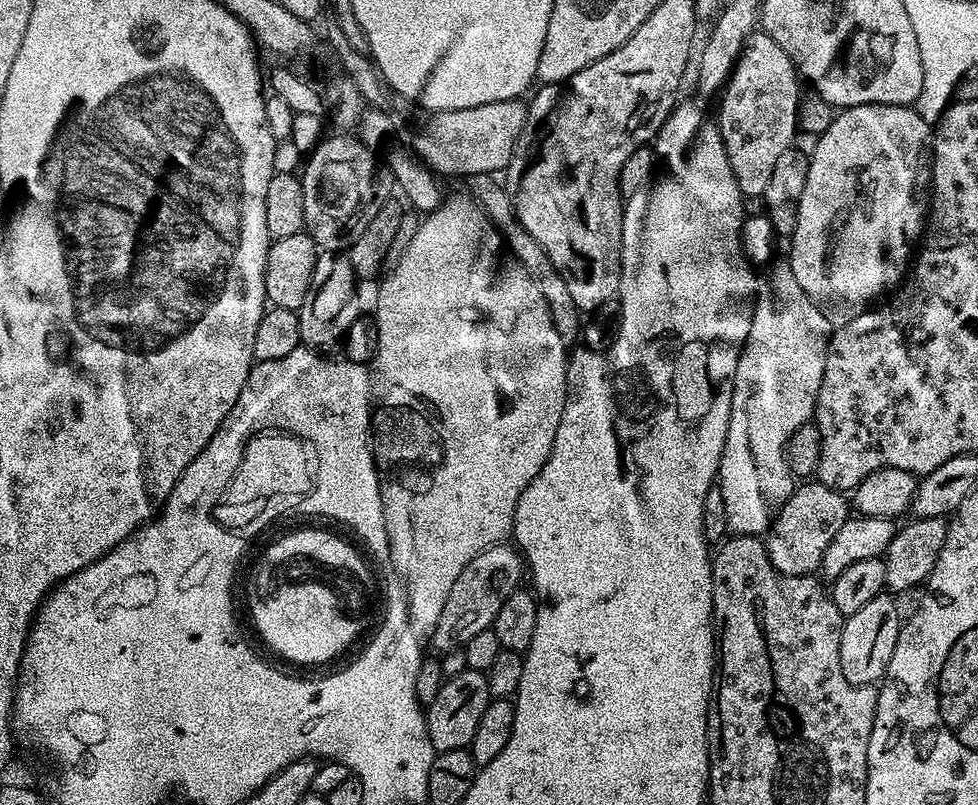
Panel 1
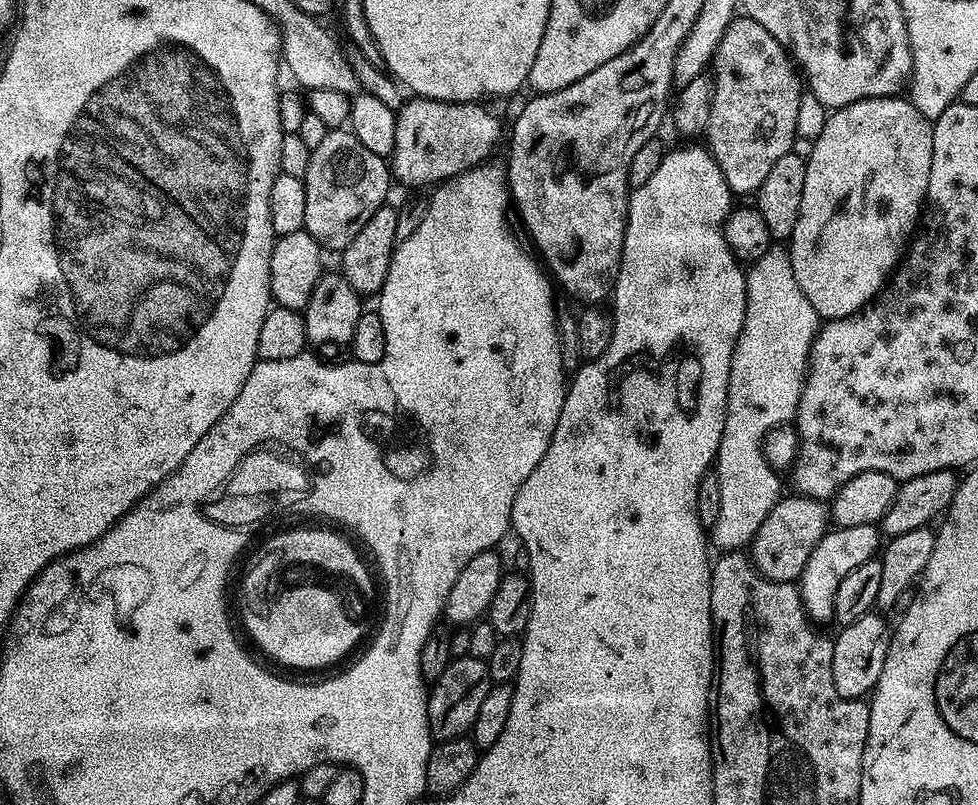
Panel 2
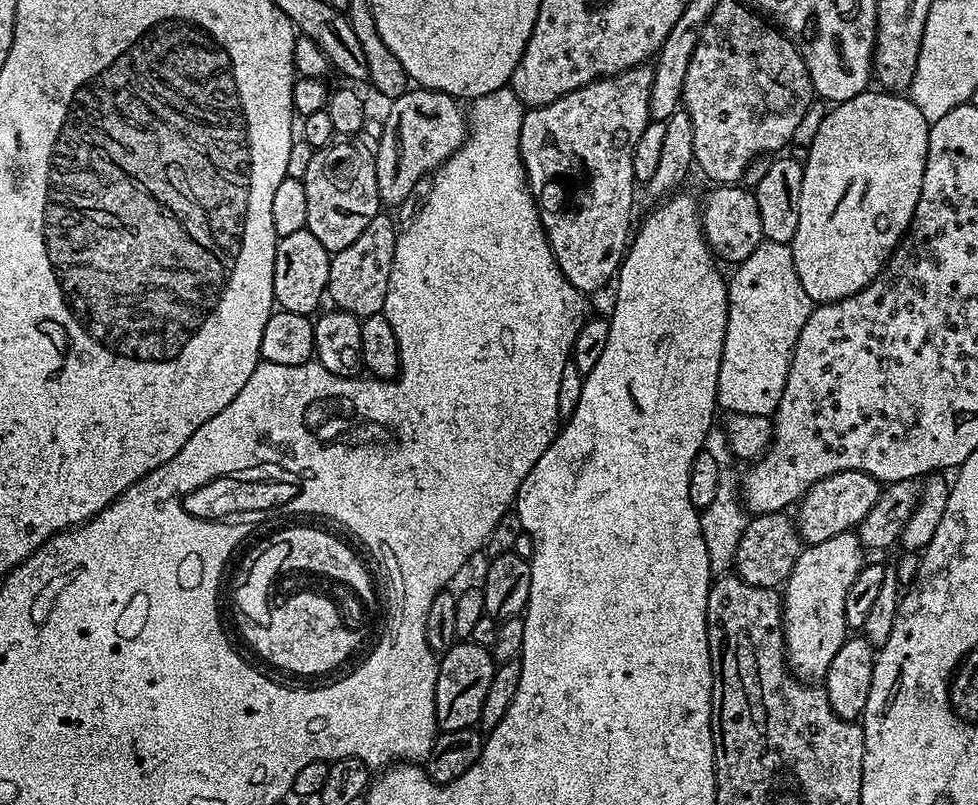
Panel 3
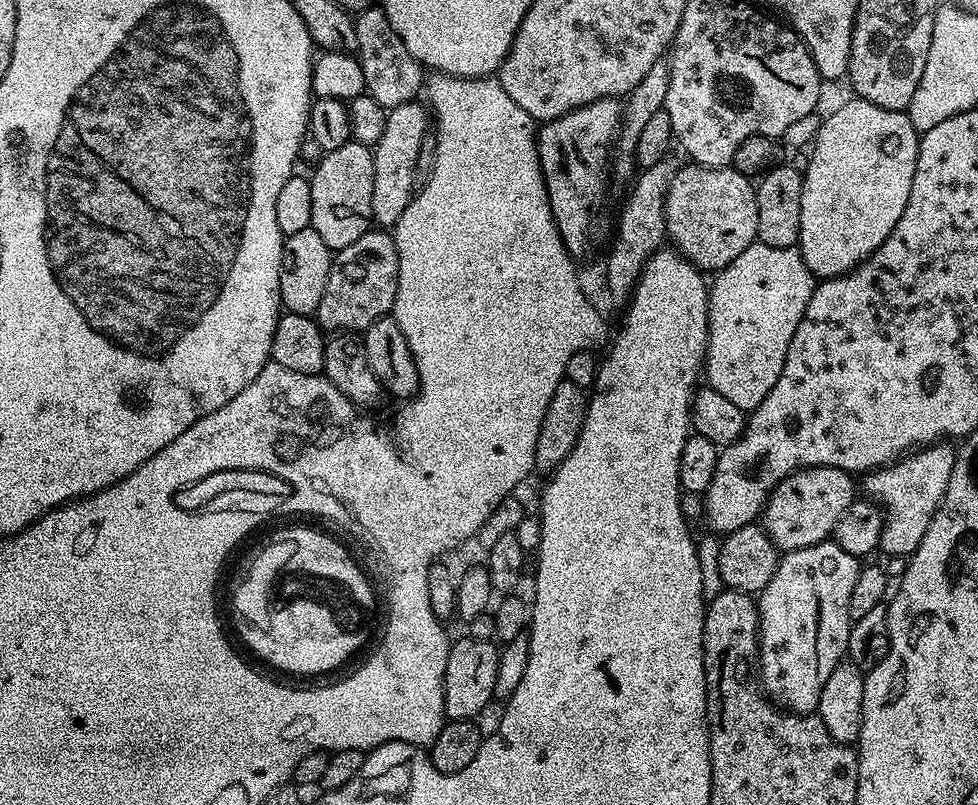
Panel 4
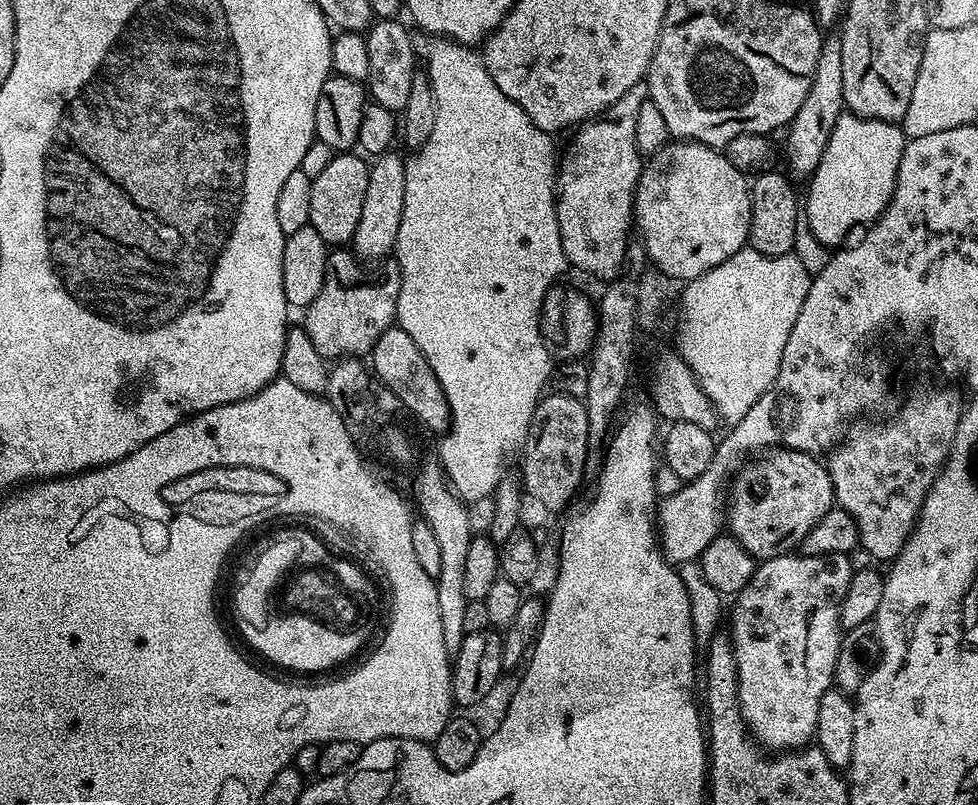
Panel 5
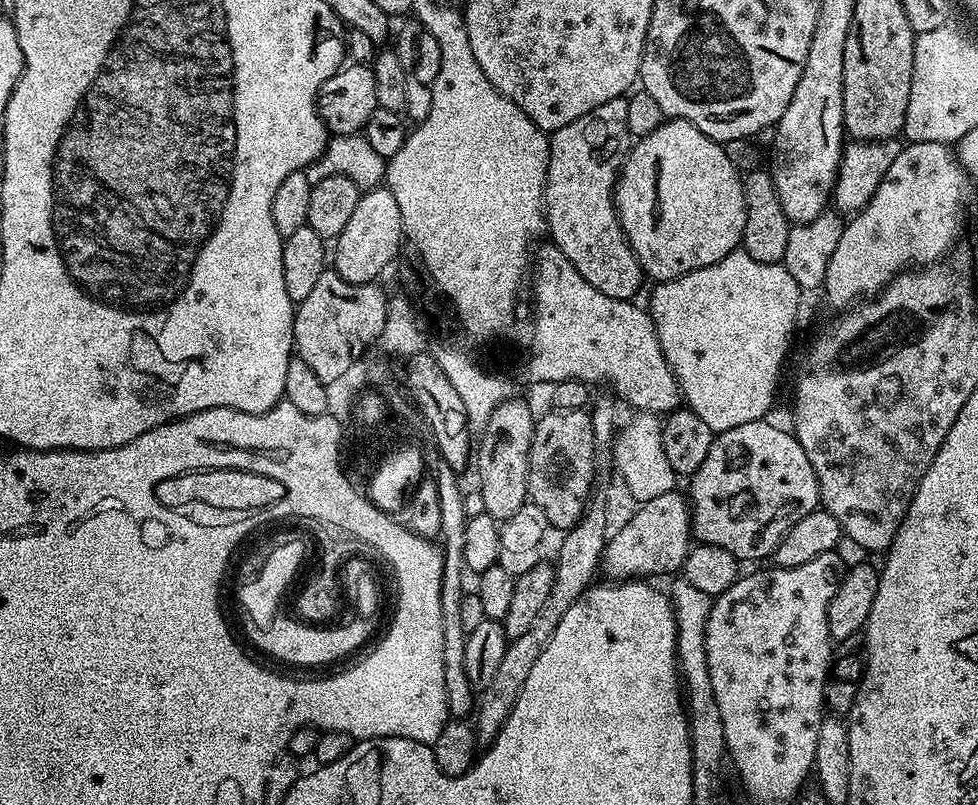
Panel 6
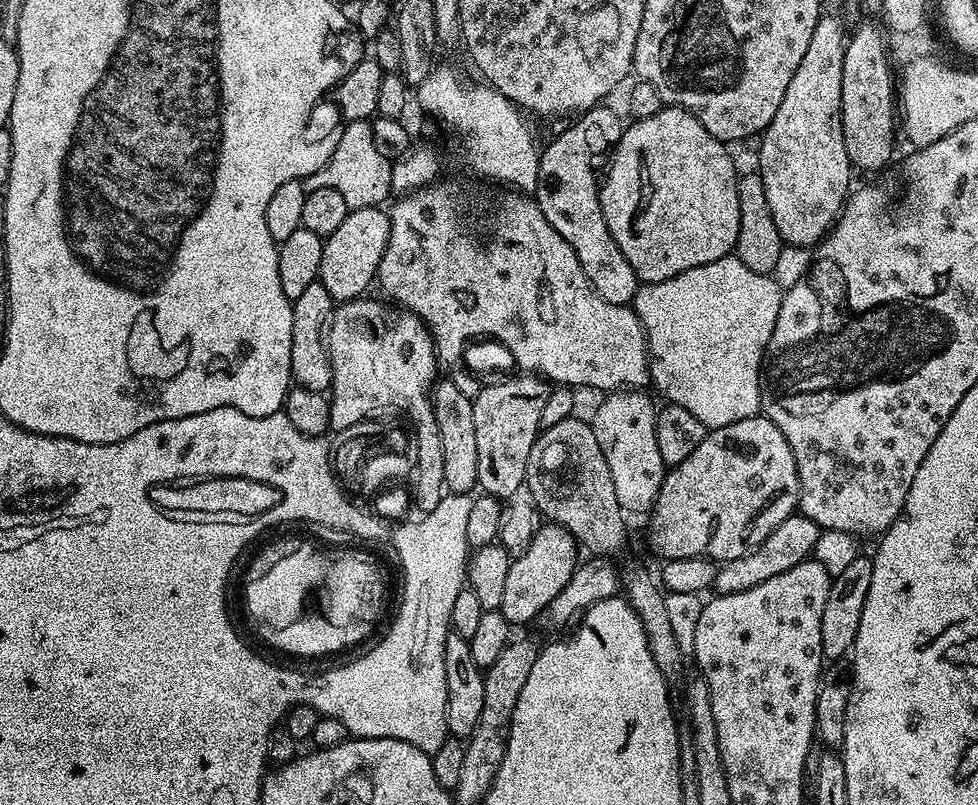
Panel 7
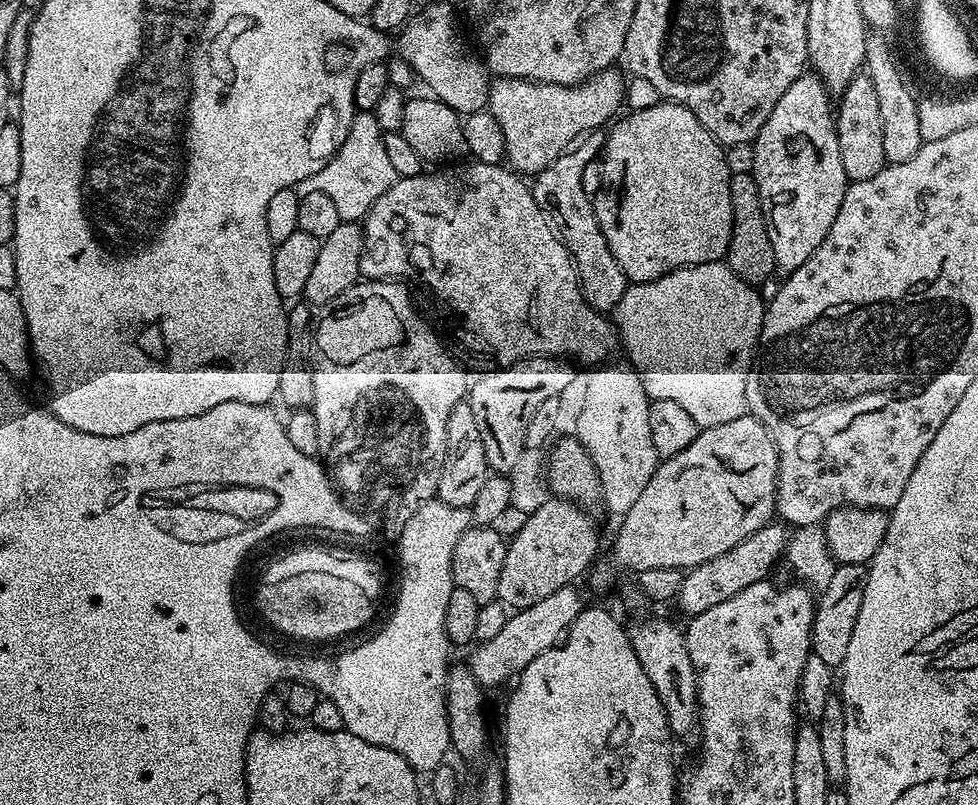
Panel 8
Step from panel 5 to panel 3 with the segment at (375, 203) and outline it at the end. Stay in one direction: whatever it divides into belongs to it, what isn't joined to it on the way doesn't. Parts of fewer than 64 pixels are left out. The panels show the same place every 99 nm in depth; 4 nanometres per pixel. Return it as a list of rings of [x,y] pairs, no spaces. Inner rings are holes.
[[[409,87],[408,91],[395,97],[388,108],[388,117],[384,120],[384,129],[380,132],[380,141],[374,144],[376,173],[378,174],[378,194],[381,205],[398,206],[414,187],[418,178],[428,173],[435,173],[440,165],[445,164],[464,144],[468,137],[468,121],[465,109],[458,103],[457,97],[436,92],[432,88]]]

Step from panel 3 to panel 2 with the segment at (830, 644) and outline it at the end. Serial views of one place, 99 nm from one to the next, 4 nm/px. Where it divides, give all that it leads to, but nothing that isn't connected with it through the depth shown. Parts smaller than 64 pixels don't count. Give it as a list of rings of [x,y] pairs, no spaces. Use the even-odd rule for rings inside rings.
[[[874,524],[866,526],[846,526],[824,533],[823,538],[814,546],[814,554],[806,562],[798,581],[800,597],[809,621],[829,620],[834,617],[834,594],[850,570],[858,570],[862,562],[873,559],[881,551],[882,533]]]

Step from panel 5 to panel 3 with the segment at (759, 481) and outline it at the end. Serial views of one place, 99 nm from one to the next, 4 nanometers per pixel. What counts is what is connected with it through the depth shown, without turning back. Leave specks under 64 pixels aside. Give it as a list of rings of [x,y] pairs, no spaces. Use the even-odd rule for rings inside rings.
[[[846,470],[838,474],[830,474],[822,478],[822,482],[814,482],[810,490],[795,505],[794,519],[796,530],[805,545],[826,542],[843,532],[850,532],[860,525],[862,518],[870,512],[870,506],[878,502],[881,481],[870,474],[858,470]]]

